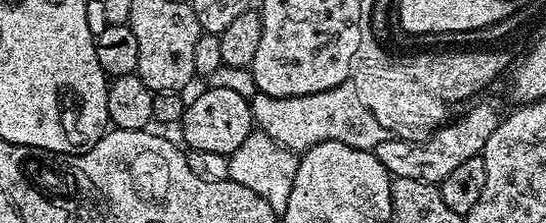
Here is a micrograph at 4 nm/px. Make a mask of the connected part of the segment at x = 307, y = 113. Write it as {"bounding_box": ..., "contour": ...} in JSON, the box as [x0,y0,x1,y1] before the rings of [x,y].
{"bounding_box":[251,76,390,152],"contour":[[[359,76],[320,94],[297,95],[296,98],[275,98],[258,91],[251,99],[251,117],[258,131],[294,152],[304,152],[321,141],[341,141],[354,149],[374,151],[390,133],[381,126],[359,94]]]}

